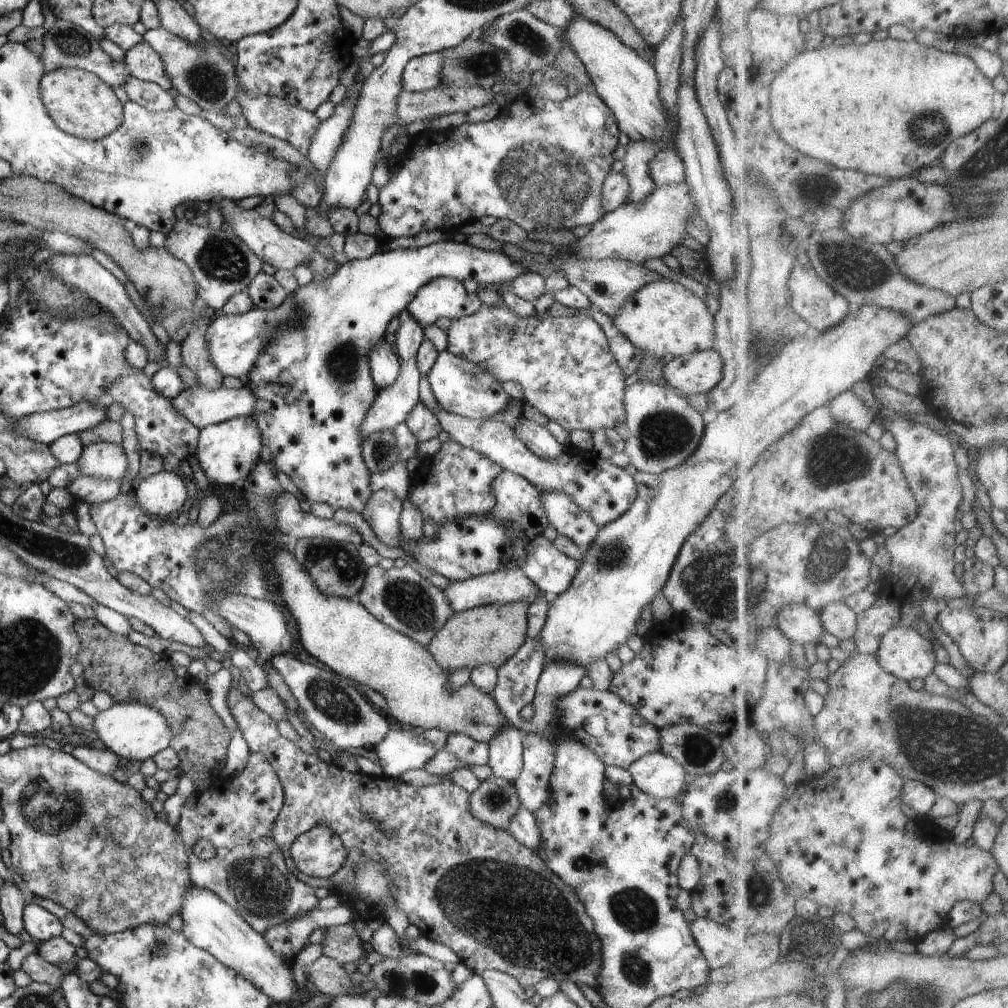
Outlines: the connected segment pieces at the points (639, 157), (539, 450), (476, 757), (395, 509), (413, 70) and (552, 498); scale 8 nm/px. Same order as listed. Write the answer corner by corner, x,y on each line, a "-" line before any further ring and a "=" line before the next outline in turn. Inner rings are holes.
630,138
625,148
624,169
621,172
630,184
630,194
627,200
638,204
646,196
650,196
650,192
655,188
655,182
648,170
648,162
662,150
662,146
656,142
=
525,417
524,420
521,418
517,420
512,430
514,430
518,440
522,440
526,448
529,448
540,458
558,458
565,450
545,426
541,426
=
458,732
447,736
445,749
460,760
466,766
484,766
489,758
489,746
486,742
478,742
=
380,489
374,491
374,494
370,496
361,515
382,544
386,544
390,548
398,548
401,512
402,501
400,498
392,490
=
430,53
409,60
402,73
402,89
411,93
421,93
436,88
442,83
441,63
440,53
=
541,492
541,494
542,506
546,510
550,526
556,529
558,535
570,538
582,550
582,554
586,554
588,546
600,532
598,524
564,492

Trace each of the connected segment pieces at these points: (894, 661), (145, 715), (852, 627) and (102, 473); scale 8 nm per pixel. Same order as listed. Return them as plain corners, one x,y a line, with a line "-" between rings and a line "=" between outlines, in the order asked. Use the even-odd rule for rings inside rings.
906,626
894,627
884,638
882,648
878,651
878,658
882,661
882,666
893,672
894,676
898,676
906,682
922,678
926,680
932,672
934,673
938,666
938,656
936,656
936,648
934,648
934,639
922,636
915,628
=
134,700
116,702
108,709
98,711
93,718
95,731
93,737
100,738
107,748
118,754
119,758
128,758
131,761
144,762
152,758
157,752
170,747
174,738
174,730
161,712
148,704
=
844,601
828,604
821,612
826,630
840,640
854,638
858,632
859,614
=
99,442
83,446
80,458
76,460
82,476
120,481
128,474
128,458
123,446

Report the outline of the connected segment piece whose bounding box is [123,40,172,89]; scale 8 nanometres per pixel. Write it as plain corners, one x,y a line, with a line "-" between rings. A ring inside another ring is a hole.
140,40
136,46
127,50
123,59
130,68
130,73
137,79
159,84
165,89
172,86
172,82
164,72
160,55
154,52
154,48
146,40

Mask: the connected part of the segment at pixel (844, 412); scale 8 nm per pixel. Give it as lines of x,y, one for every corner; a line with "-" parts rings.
852,390
838,396
831,402
834,416
838,422
850,426
861,432
868,432
872,426
875,426
877,412
874,412
866,399
860,398

